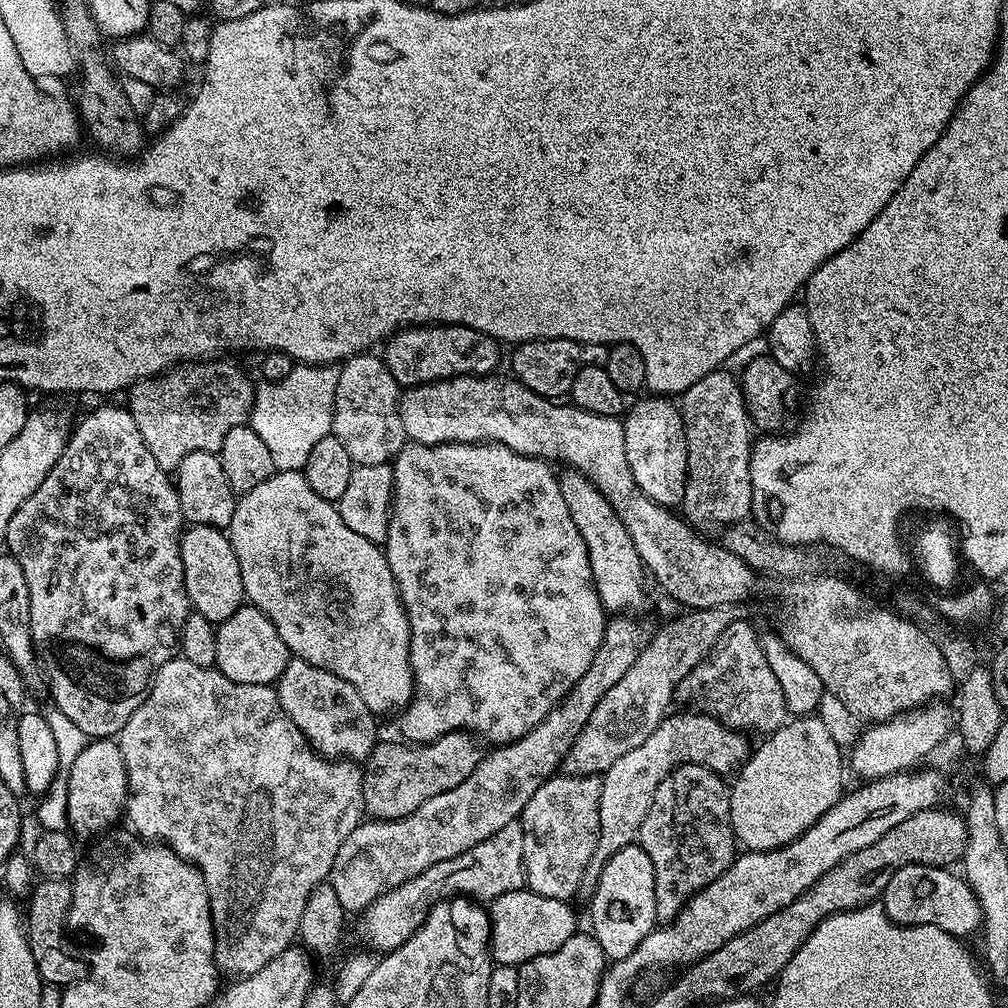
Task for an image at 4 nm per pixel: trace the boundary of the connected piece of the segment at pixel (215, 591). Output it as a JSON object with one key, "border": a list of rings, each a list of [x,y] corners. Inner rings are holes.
{"border":[[[201,524],[185,527],[180,538],[180,553],[191,611],[202,614],[202,618],[219,626],[223,620],[230,618],[230,614],[245,607],[242,570],[238,570],[238,558],[227,531]]]}

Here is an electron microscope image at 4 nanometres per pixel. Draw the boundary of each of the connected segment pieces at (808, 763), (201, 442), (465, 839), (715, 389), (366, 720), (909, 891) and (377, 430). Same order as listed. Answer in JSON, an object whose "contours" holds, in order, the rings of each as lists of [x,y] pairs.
{"contours":[[[[818,714],[797,715],[795,718],[789,718],[785,720],[775,732],[771,733],[767,738],[764,738],[764,741],[762,741],[757,748],[755,745],[754,751],[735,773],[734,777],[736,777],[736,781],[731,781],[729,789],[731,826],[739,845],[751,852],[768,852],[771,849],[781,848],[804,833],[806,829],[809,829],[822,814],[826,814],[828,810],[832,809],[846,790],[846,787],[844,788],[844,768],[846,772],[846,760],[845,757],[843,760],[840,754],[842,754],[842,748],[836,745],[834,740],[832,740],[829,731],[826,730],[824,721]]],[[[205,358],[195,362],[185,362],[173,366],[167,372],[156,376],[148,376],[138,380],[127,389],[126,407],[134,418],[134,426],[138,426],[138,434],[154,454],[154,462],[166,473],[175,473],[176,468],[186,458],[186,454],[195,452],[219,453],[222,438],[230,434],[230,430],[239,424],[248,424],[252,415],[252,403],[256,397],[256,388],[252,380],[236,364],[221,358]]],[[[624,614],[615,615],[609,619],[604,626],[604,637],[594,654],[594,662],[578,678],[576,685],[568,691],[568,695],[534,726],[531,732],[527,732],[521,740],[513,740],[512,743],[503,746],[496,746],[491,749],[492,753],[485,755],[481,759],[480,765],[466,778],[466,782],[454,786],[454,790],[446,790],[442,794],[434,794],[430,802],[422,802],[418,810],[406,814],[397,820],[372,820],[368,824],[360,824],[355,829],[349,831],[348,837],[338,846],[334,866],[330,873],[330,883],[334,894],[338,894],[338,902],[344,907],[345,913],[355,914],[363,913],[364,909],[392,888],[397,888],[402,882],[417,876],[430,866],[438,862],[444,862],[458,854],[465,852],[478,842],[490,838],[498,830],[502,830],[507,824],[513,823],[519,817],[520,811],[534,798],[534,790],[542,786],[549,776],[553,775],[561,767],[564,756],[570,750],[570,746],[578,738],[578,734],[586,726],[594,706],[634,666],[634,662],[640,656],[641,650],[647,646],[650,639],[649,633],[644,633],[644,628],[640,624],[635,624],[629,617]]],[[[717,370],[698,378],[678,400],[688,447],[688,480],[684,483],[683,515],[689,524],[737,524],[749,519],[752,487],[748,459],[753,437],[748,437],[750,417],[735,375]]],[[[292,658],[275,689],[284,713],[294,722],[294,726],[298,726],[298,730],[302,730],[309,744],[321,756],[363,762],[376,747],[377,717],[366,706],[362,694],[350,686],[350,682],[318,666],[310,666],[310,662]]],[[[925,864],[902,866],[902,870],[898,870],[892,875],[882,893],[882,907],[885,914],[895,924],[933,924],[957,938],[964,938],[967,932],[972,932],[975,928],[977,931],[983,921],[983,910],[980,908],[979,900],[963,875],[956,873],[955,876],[952,871],[953,869],[948,866],[942,868]]],[[[357,354],[349,356],[339,365],[338,386],[332,403],[331,435],[342,442],[353,465],[374,466],[387,464],[393,459],[392,424],[397,423],[397,404],[402,395],[401,385],[390,374],[379,355]]]]}

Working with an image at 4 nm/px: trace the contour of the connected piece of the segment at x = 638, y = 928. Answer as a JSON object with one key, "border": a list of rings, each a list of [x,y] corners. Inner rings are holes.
{"border":[[[639,843],[618,850],[606,862],[601,870],[592,896],[592,928],[591,935],[596,937],[598,946],[602,946],[605,957],[615,962],[625,960],[657,927],[656,907],[654,906],[654,862],[650,862],[650,854],[640,848]]]}

